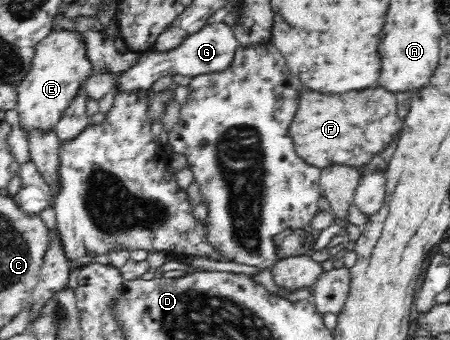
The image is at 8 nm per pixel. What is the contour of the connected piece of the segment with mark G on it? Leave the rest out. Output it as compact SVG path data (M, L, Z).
M224 21L207 24L168 53L158 53L155 50L142 51L139 62L127 72L117 76L117 94L135 94L135 92L146 91L151 88L152 84L155 84L155 81L170 73L193 78L201 74L224 72L231 65L235 50L239 45L231 27Z

